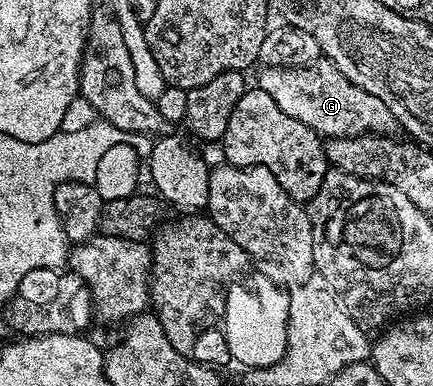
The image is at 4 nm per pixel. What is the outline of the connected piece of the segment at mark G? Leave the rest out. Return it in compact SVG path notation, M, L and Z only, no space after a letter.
M326 61L309 67L263 67L260 72L258 90L269 93L284 113L297 117L297 121L309 125L321 137L352 139L358 135L396 134L397 124L385 101L353 85L349 77Z

